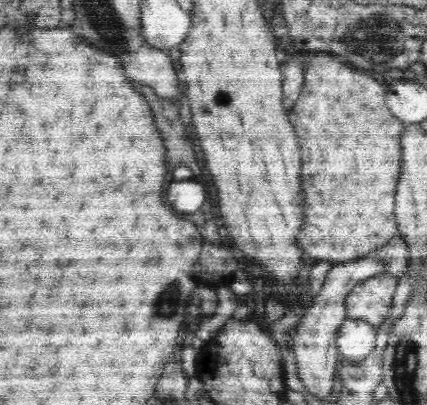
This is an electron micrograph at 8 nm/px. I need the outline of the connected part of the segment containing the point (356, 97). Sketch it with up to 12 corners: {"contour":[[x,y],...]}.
{"contour":[[326,54],[288,111],[308,257],[398,234],[404,123]]}

